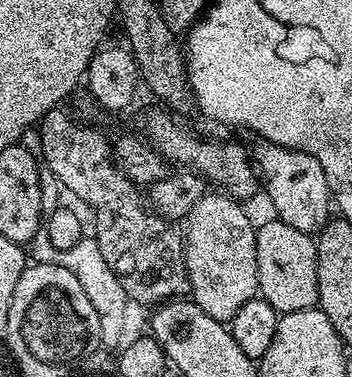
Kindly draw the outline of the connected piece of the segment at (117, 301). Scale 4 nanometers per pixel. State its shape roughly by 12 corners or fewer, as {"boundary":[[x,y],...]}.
{"boundary":[[41,231],[39,264],[66,267],[98,311],[101,346],[119,350],[130,299],[95,236],[59,249]]}

